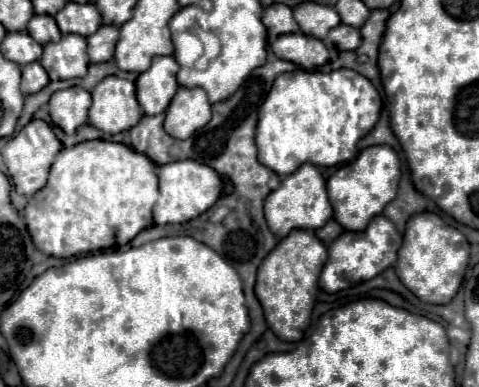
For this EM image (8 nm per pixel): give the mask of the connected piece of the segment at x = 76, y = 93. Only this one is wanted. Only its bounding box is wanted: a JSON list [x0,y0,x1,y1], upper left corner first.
[49,87,91,135]

